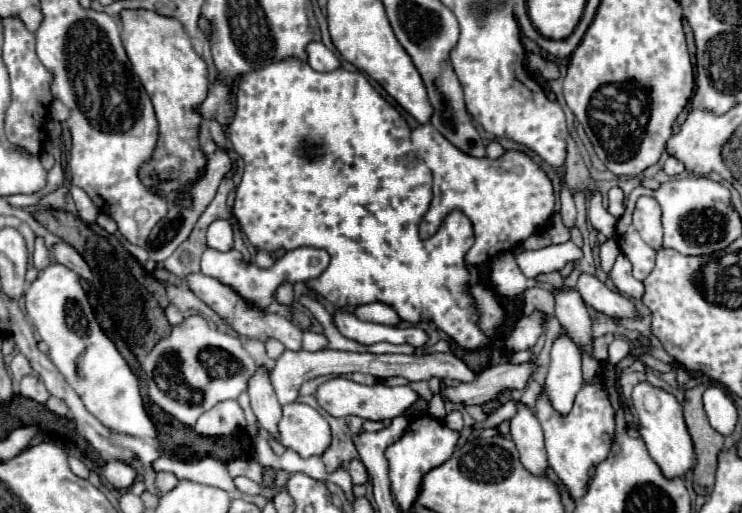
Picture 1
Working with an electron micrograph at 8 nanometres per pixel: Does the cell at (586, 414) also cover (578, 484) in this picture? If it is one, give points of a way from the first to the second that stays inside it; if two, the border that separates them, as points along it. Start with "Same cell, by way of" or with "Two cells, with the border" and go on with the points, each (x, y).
Same cell, by way of (578, 463), (574, 480)

